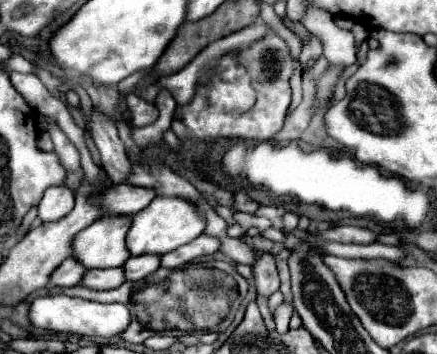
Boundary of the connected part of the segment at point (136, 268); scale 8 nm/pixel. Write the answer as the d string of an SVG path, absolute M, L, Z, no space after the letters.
M143 254L143 256L131 256L125 264L125 280L127 282L143 282L149 274L153 274L159 268L159 256L155 254Z

